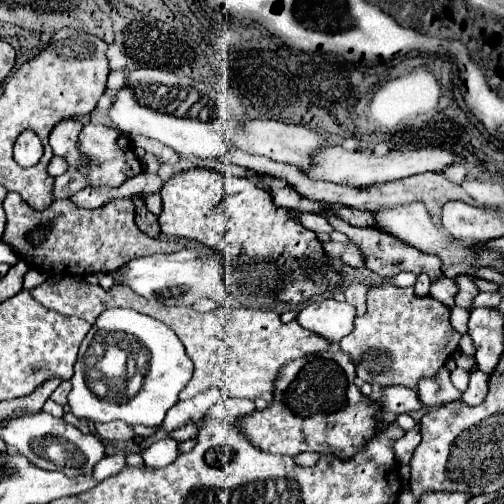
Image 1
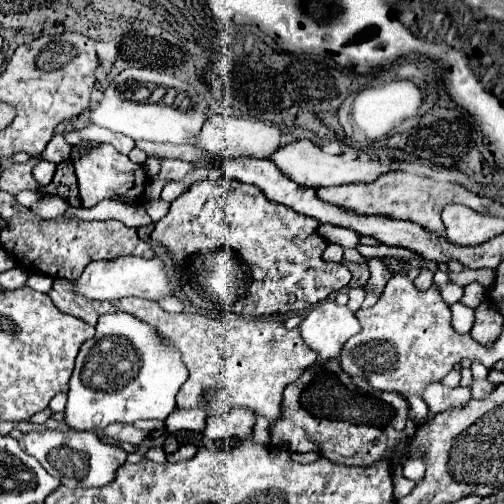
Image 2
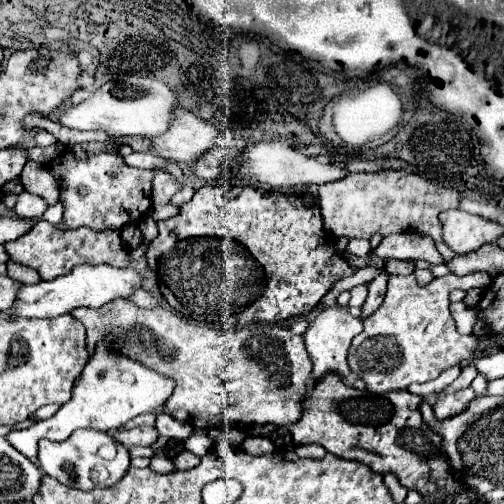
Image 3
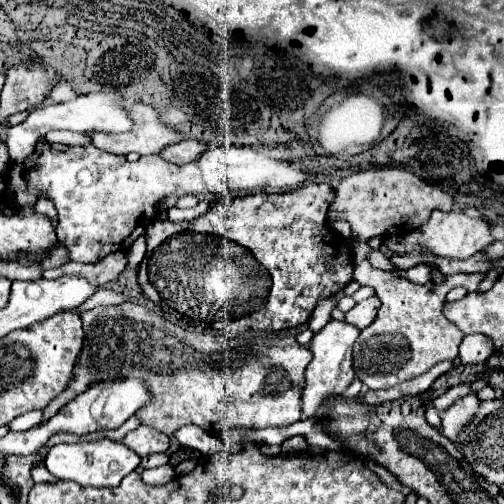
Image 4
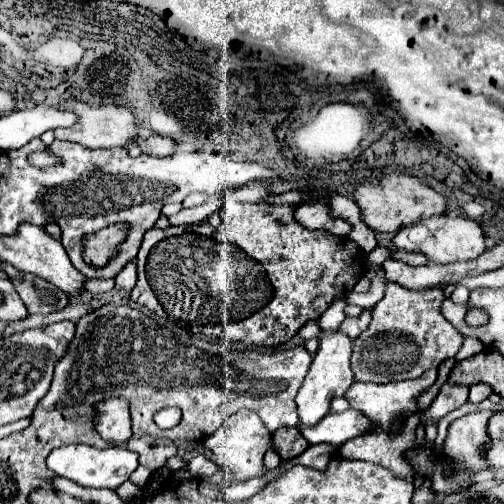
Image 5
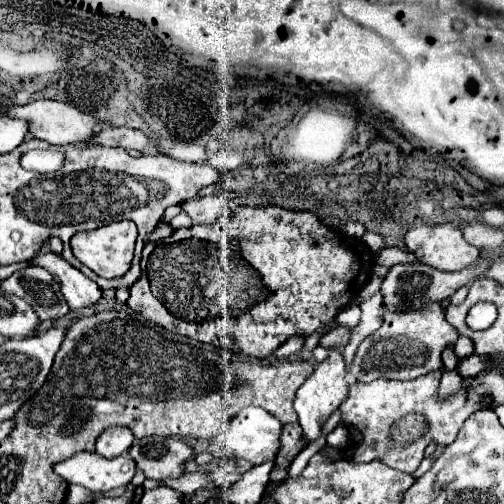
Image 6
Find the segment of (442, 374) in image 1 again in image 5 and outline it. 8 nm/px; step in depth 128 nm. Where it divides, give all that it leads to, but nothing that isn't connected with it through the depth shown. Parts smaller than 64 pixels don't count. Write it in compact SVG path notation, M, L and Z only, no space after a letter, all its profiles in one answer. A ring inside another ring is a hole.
M478 410L454 420L448 426L444 452L448 452L452 460L458 460L458 464L464 464L464 468L472 472L476 472L478 468L486 468L482 454L484 454L484 446L488 444L488 436L484 428L488 416L492 416L490 410Z

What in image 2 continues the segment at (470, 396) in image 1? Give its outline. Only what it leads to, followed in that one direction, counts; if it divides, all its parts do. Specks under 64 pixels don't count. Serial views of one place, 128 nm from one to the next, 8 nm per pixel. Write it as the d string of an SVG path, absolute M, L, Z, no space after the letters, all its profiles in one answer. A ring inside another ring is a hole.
M474 380L474 382L470 384L470 390L472 390L472 398L474 398L474 400L486 398L494 388L496 388L496 384L492 384L492 382L488 382L488 380Z

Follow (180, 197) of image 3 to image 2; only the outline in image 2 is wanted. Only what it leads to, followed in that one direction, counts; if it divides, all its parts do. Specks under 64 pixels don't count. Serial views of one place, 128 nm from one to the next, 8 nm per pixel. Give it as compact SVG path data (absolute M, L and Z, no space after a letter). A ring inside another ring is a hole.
M170 182L170 184L166 184L166 186L164 186L164 190L162 190L160 198L171 203L172 200L174 200L174 198L178 198L184 190L186 190L186 184L182 184L182 182Z

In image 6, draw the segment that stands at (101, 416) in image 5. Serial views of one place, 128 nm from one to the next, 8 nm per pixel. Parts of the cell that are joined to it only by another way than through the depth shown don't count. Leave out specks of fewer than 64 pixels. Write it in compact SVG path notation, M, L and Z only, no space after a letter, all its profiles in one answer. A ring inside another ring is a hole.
M112 426L100 434L96 452L106 458L114 458L124 454L132 446L132 440L134 440L134 434L128 426Z

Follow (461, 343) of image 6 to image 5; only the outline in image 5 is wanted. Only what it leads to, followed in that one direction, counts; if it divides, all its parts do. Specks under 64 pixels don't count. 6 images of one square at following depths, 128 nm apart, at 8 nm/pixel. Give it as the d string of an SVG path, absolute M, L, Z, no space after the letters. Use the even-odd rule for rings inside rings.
M466 338L464 340L464 344L462 344L462 348L460 348L460 352L456 354L456 360L460 362L460 360L464 360L464 358L470 358L470 356L474 356L474 354L480 354L484 350L484 344L478 340L478 338Z

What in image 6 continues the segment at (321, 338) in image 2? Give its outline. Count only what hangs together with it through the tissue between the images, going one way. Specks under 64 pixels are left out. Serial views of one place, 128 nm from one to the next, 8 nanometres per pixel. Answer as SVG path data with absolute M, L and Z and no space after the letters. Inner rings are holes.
M330 348L328 352L330 352L328 358L316 366L312 376L300 386L296 400L294 400L294 410L298 414L298 422L308 440L314 440L322 434L322 424L348 396L348 382L344 380L346 378L346 362L342 356L342 348Z

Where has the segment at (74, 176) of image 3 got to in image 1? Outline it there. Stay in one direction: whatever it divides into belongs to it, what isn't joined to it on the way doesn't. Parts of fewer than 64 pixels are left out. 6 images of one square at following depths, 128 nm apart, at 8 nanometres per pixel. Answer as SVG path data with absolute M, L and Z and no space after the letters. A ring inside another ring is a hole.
M86 124L80 132L78 146L80 146L82 154L92 158L90 166L80 168L82 174L88 176L90 186L104 186L104 184L120 186L126 178L132 178L138 172L142 172L142 162L136 158L130 138L116 128L110 128L110 126L104 126L104 124Z

